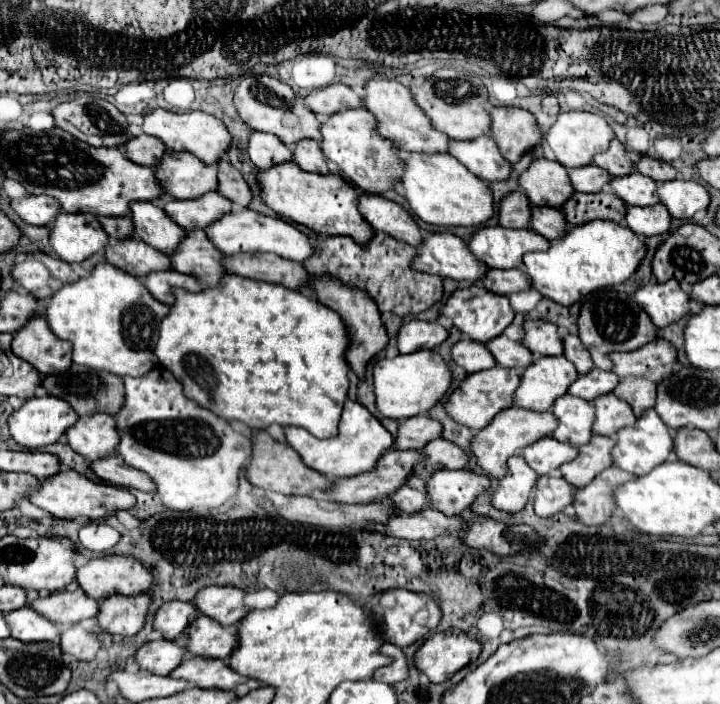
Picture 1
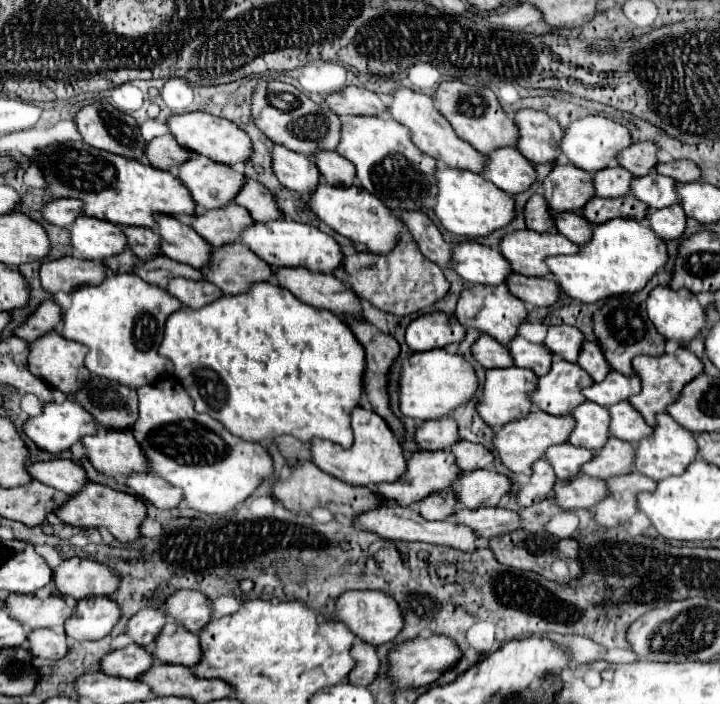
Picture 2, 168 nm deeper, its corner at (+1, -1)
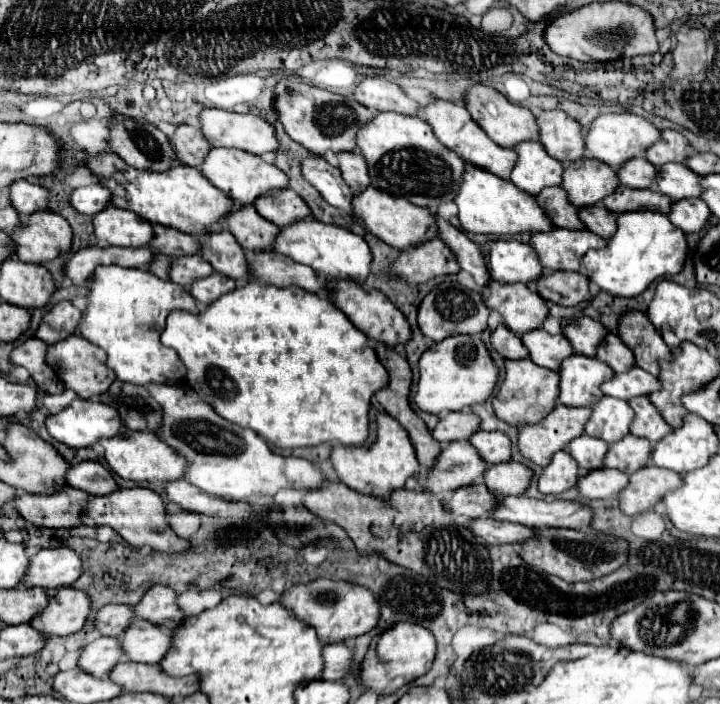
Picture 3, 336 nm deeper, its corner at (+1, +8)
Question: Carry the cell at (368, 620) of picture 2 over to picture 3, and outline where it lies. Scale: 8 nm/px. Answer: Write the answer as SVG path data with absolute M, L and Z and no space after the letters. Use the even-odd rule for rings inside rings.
M316 579L306 585L294 585L288 591L284 591L280 603L286 609L294 611L302 621L310 623L318 631L318 637L324 643L336 643L360 637L372 631L380 619L380 607L376 595L368 587L354 585L348 581Z

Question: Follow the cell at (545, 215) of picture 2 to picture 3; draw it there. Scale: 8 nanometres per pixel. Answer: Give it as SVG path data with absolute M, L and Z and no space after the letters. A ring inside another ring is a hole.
M544 187L536 195L538 205L544 209L548 219L554 227L566 227L566 229L582 229L582 223L578 223L576 207L568 203L566 193L562 187Z

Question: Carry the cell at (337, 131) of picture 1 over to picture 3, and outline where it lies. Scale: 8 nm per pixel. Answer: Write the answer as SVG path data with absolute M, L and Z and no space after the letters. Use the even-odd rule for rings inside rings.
M390 111L376 113L372 121L358 129L356 147L368 163L370 183L376 189L404 197L418 207L434 209L444 201L452 201L454 191L458 191L458 183L462 181L464 161L438 143L430 125L416 115Z

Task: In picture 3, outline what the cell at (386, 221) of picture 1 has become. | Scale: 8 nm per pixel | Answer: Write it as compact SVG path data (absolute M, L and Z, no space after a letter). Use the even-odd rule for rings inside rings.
M434 215L434 221L436 221L436 227L438 227L438 239L454 253L460 269L468 271L474 277L474 281L478 283L480 293L488 295L487 285L490 281L490 275L486 271L486 265L482 263L480 247L476 243L472 243L462 231L452 227L440 215Z

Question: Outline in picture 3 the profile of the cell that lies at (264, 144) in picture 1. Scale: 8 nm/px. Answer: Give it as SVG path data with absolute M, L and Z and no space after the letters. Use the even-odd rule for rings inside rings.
M308 155L304 159L300 159L300 167L302 167L302 177L312 185L318 187L318 193L334 207L342 209L344 213L352 215L352 207L350 207L350 199L352 199L352 191L350 187L346 187L346 183L340 179L338 169L332 167L330 163L326 163L322 157L318 155Z

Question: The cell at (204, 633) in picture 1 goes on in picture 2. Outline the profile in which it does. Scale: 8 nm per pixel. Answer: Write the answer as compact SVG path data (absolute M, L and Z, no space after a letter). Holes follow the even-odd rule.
M166 620L162 632L158 634L158 640L154 640L150 648L154 660L164 664L182 664L188 668L198 662L200 652L202 650L198 644L198 636L170 620Z

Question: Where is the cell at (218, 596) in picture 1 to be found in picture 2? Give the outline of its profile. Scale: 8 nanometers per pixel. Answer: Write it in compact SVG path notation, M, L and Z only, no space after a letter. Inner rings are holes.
M178 590L170 594L166 598L164 612L194 634L198 634L212 618L210 600L198 590Z

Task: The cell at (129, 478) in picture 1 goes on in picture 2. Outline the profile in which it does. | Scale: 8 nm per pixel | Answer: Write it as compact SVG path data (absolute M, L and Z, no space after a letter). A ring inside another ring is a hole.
M142 472L136 476L132 474L126 478L126 486L160 510L170 510L182 504L182 490L174 488L154 472Z

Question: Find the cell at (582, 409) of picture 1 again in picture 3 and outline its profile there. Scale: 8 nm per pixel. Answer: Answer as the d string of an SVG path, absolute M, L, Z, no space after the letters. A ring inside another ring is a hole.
M602 397L600 401L592 403L592 415L586 421L584 433L590 437L602 439L606 443L614 443L628 435L628 427L632 423L632 411L626 401L614 397Z

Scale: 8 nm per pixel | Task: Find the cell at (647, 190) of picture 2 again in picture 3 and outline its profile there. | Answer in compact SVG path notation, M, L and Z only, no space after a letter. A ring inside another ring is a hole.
M666 163L666 165L658 167L656 189L662 195L668 195L672 201L698 197L702 193L698 179L700 179L700 175L692 173L686 165L682 165L682 163Z

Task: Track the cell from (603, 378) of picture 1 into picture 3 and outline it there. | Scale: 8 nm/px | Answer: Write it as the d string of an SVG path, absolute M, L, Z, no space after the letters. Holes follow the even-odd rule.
M638 367L628 369L626 373L616 373L612 379L600 385L604 395L616 399L630 399L636 395L648 395L650 391L658 389L658 379Z

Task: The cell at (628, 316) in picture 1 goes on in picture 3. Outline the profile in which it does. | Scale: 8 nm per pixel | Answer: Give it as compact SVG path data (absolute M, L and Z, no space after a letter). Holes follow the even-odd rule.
M630 309L618 319L618 337L634 353L636 367L658 375L658 359L672 355L660 333L652 327L644 311Z

